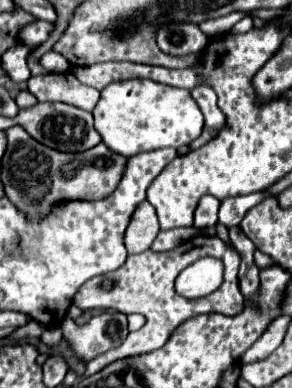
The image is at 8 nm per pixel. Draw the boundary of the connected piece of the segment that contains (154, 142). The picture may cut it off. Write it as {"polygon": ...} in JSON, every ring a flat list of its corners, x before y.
{"polygon":[[128,79,110,83,100,91,100,99,94,107,94,125,102,135,102,141,114,153,134,157,136,153,154,151,162,147,182,147,192,143,204,127,202,111,192,99,190,91,168,87,150,79]]}

